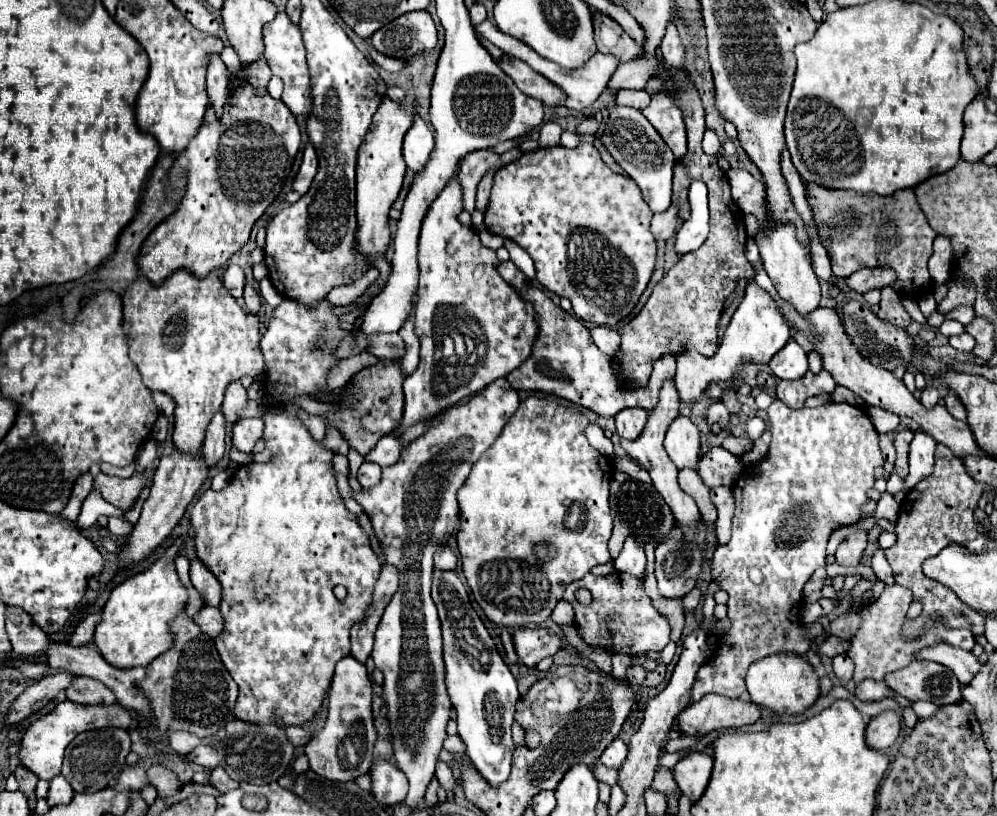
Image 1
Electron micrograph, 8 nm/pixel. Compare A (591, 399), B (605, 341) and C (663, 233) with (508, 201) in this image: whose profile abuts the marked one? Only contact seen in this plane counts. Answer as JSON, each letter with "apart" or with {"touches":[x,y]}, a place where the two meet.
{"A":{"touches":[581,320]},"B":{"touches":[600,325]},"C":{"touches":[650,229]}}

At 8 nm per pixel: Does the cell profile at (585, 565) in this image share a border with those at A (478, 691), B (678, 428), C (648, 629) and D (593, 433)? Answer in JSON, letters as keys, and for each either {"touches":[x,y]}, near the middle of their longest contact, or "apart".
{"A":{"touches":[469,592]},"B":"apart","C":{"touches":[571,582]},"D":{"touches":[593,446]}}

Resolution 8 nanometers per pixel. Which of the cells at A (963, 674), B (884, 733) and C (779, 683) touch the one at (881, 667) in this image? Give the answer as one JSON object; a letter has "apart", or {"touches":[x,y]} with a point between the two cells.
{"A":{"touches":[943,643]},"B":"apart","C":"apart"}

